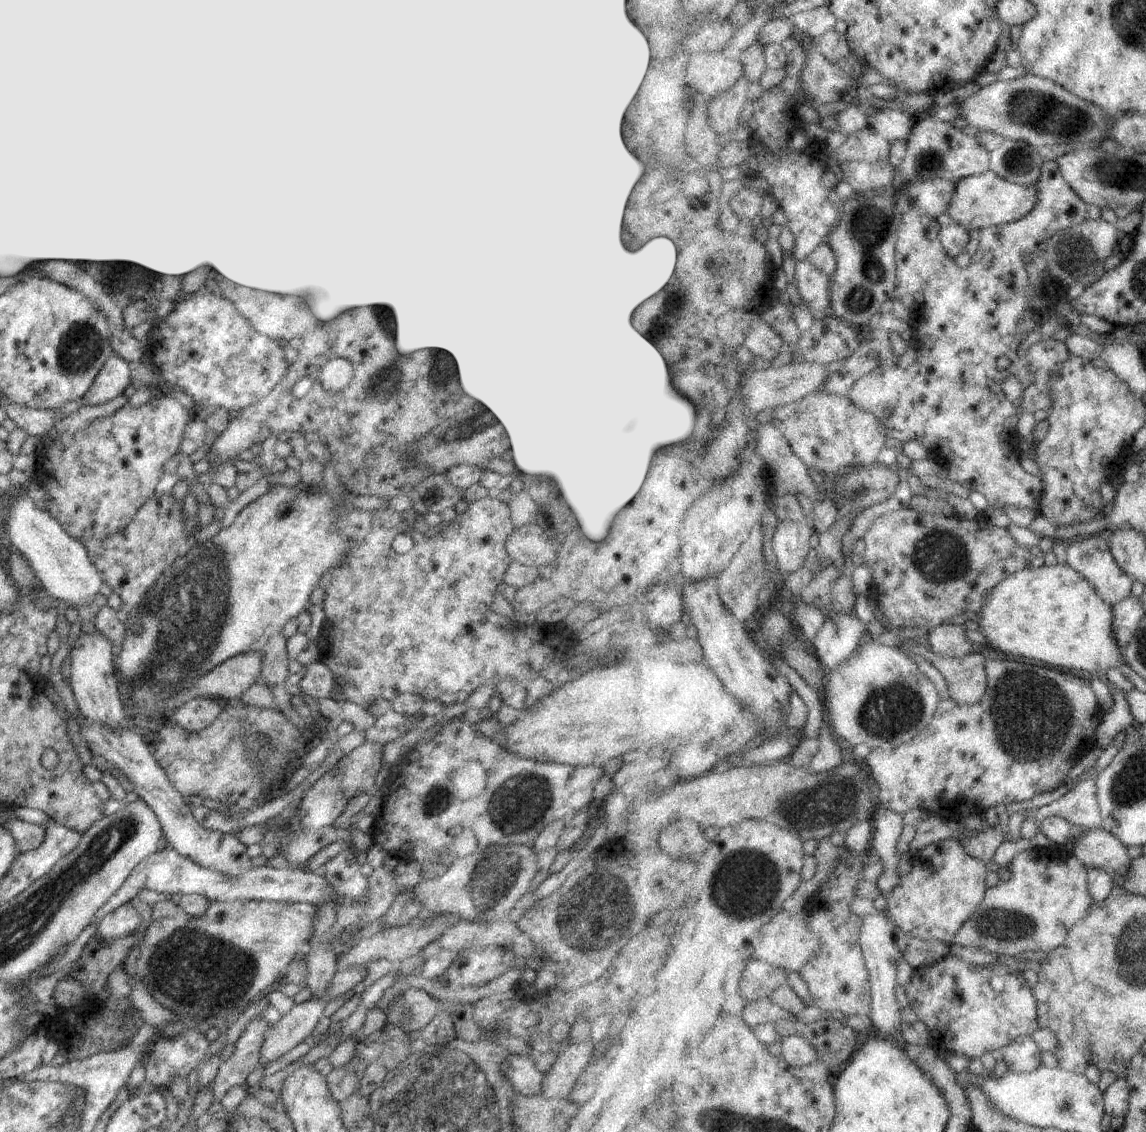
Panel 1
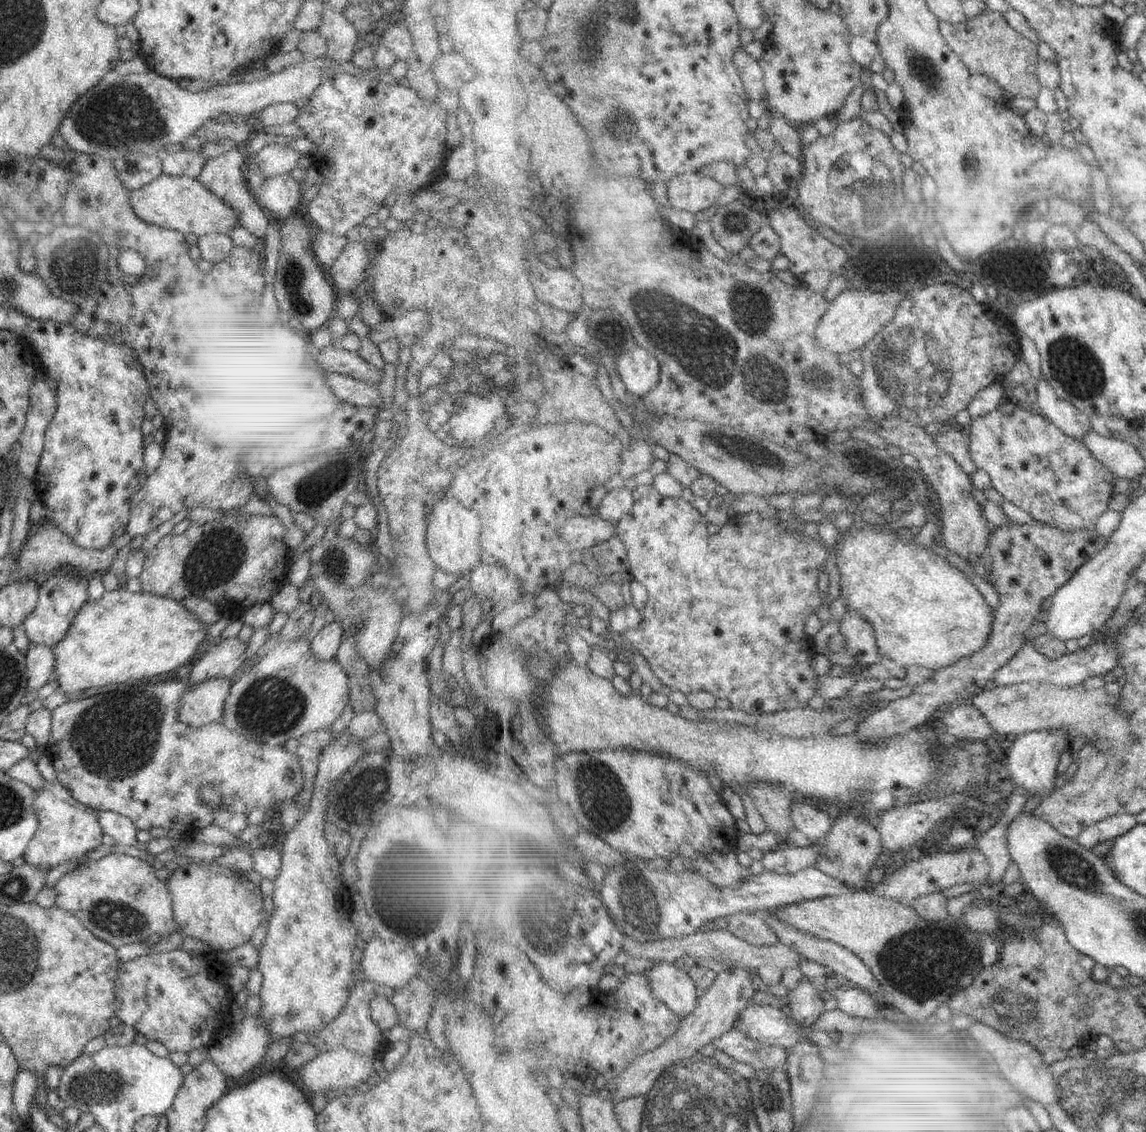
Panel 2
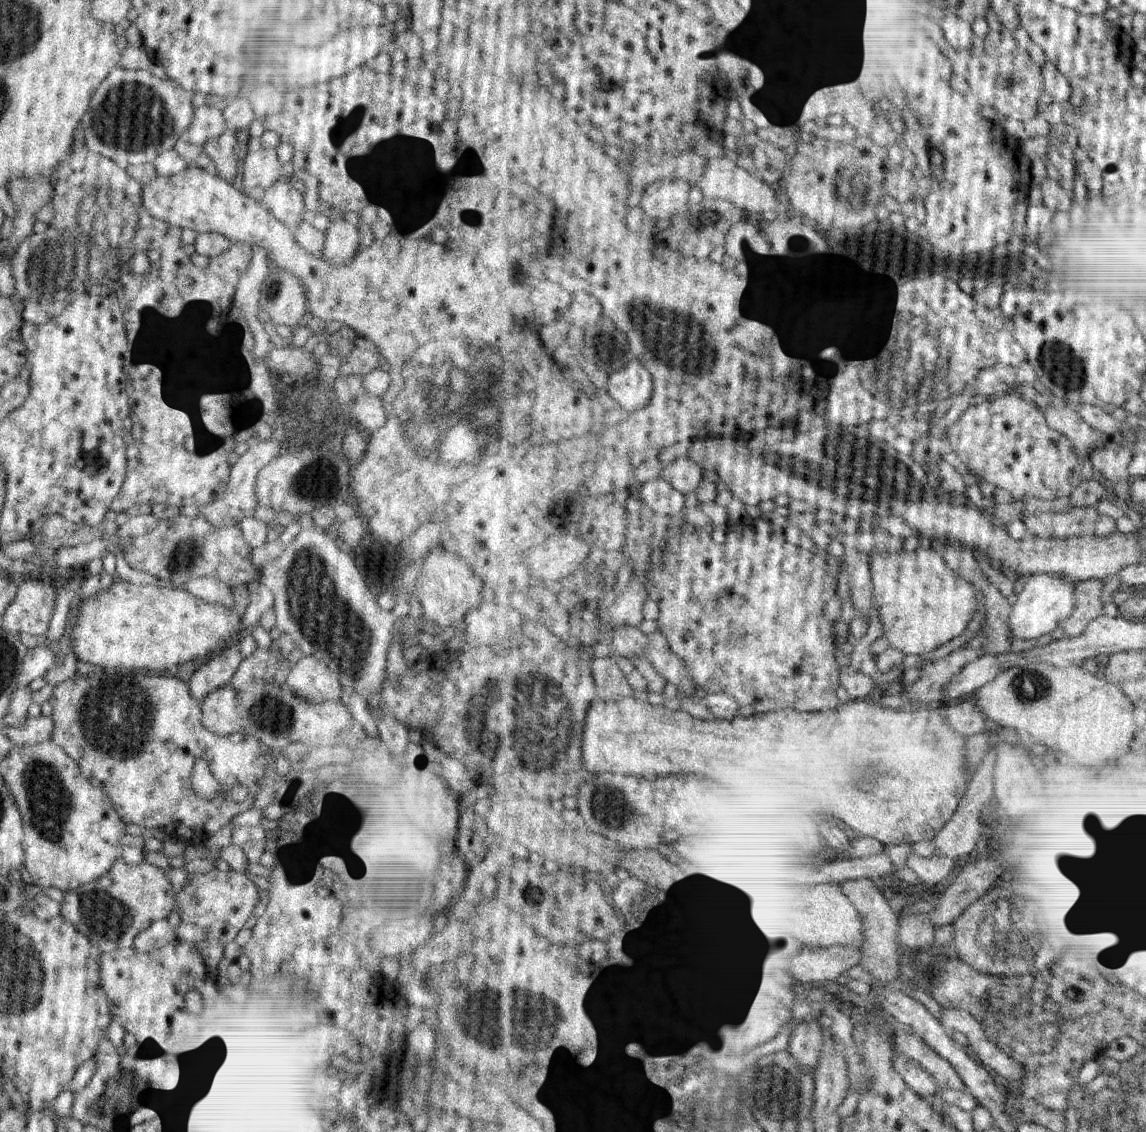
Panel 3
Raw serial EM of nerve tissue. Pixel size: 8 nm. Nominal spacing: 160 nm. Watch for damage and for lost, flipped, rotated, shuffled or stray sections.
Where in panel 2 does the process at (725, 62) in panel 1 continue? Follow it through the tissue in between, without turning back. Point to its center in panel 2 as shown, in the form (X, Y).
(451, 73)

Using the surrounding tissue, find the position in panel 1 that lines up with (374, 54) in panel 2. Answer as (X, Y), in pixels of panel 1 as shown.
(775, 52)

